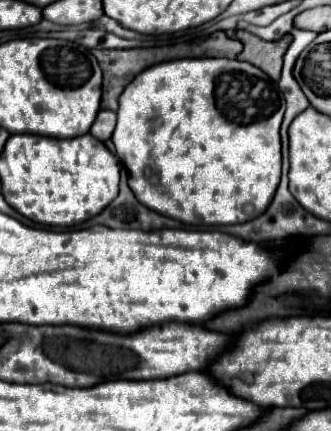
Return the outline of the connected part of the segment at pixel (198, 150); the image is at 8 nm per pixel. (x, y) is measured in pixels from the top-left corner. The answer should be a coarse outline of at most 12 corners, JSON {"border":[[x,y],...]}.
{"border":[[257,66],[143,70],[111,136],[143,206],[267,210],[283,94]]}

